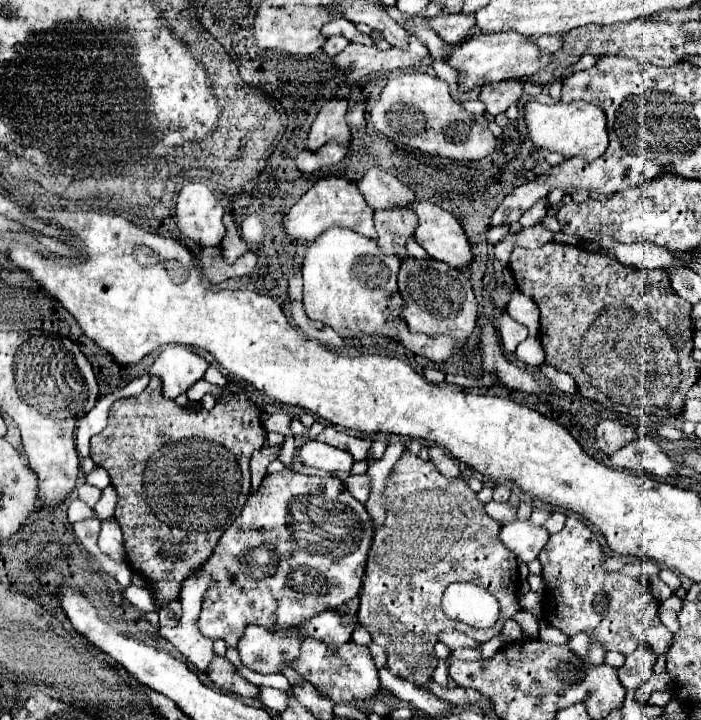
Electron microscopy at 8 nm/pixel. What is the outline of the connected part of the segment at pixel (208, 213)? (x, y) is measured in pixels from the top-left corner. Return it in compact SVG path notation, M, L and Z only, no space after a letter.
M184 184L176 204L178 230L200 246L218 246L224 238L224 206L204 184Z

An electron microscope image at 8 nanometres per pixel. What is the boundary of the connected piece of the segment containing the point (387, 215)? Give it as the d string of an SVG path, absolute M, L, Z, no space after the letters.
M398 204L390 208L374 210L374 224L378 230L378 246L386 254L396 254L406 258L406 238L414 236L416 228L416 214L412 204Z

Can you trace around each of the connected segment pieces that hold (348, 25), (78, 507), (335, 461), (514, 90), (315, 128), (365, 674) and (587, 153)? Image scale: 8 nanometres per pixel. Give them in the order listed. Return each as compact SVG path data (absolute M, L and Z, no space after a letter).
M332 18L328 24L324 24L322 34L324 34L326 38L336 36L336 34L342 34L342 36L344 36L344 38L348 38L350 42L358 42L358 44L372 44L372 40L370 40L368 36L360 34L360 32L356 30L356 26L354 26L350 20L346 20L346 18Z
M74 498L68 506L68 522L78 522L78 520L84 520L84 518L90 518L90 516L96 516L92 508L88 508L80 498Z
M312 440L306 442L300 450L298 450L298 460L304 466L314 466L326 472L338 472L338 470L350 470L354 460L352 456L348 456L348 452L332 448L320 440Z
M502 80L484 84L480 90L480 100L486 104L486 112L492 116L506 112L506 108L520 100L524 94L524 84L520 80Z
M330 100L330 102L326 102L320 108L316 120L312 122L310 136L308 136L308 142L306 142L306 150L318 152L324 144L334 142L334 140L340 146L348 146L350 138L352 138L352 132L344 124L346 110L348 110L346 100Z
M304 638L300 658L296 662L292 662L292 668L296 672L300 672L310 684L322 688L322 694L332 698L336 704L352 702L352 700L364 700L380 688L378 672L376 672L369 648L354 641L342 645L335 654L334 650L326 648L324 643L312 638Z
M530 100L524 108L524 118L528 126L528 136L538 148L560 152L566 158L584 156L588 162L596 160L608 148L608 132L606 132L606 114L600 106L576 100L576 102L556 102L556 104L542 104Z

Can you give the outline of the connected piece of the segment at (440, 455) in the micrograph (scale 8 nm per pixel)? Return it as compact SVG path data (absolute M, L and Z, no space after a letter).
M430 446L428 448L428 454L430 454L430 460L434 462L434 466L444 474L444 476L458 476L460 470L458 470L458 460L448 456L444 452L444 448L440 446Z

